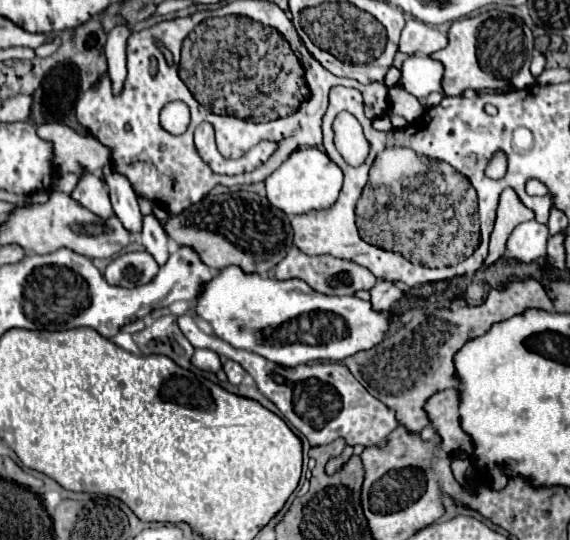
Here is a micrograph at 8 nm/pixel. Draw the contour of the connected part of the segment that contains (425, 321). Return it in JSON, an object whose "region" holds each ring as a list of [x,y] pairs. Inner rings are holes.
{"region":[[[528,278],[526,282],[508,282],[502,288],[492,288],[488,298],[480,306],[458,306],[458,308],[418,308],[402,318],[396,332],[384,336],[380,344],[370,350],[360,350],[344,360],[344,366],[354,374],[354,378],[380,402],[396,412],[396,420],[412,434],[420,434],[426,422],[422,414],[422,402],[430,394],[446,388],[456,388],[452,356],[478,334],[490,330],[494,322],[502,322],[520,314],[522,310],[538,308],[552,312],[554,304],[546,296],[546,290],[538,280]]]}

